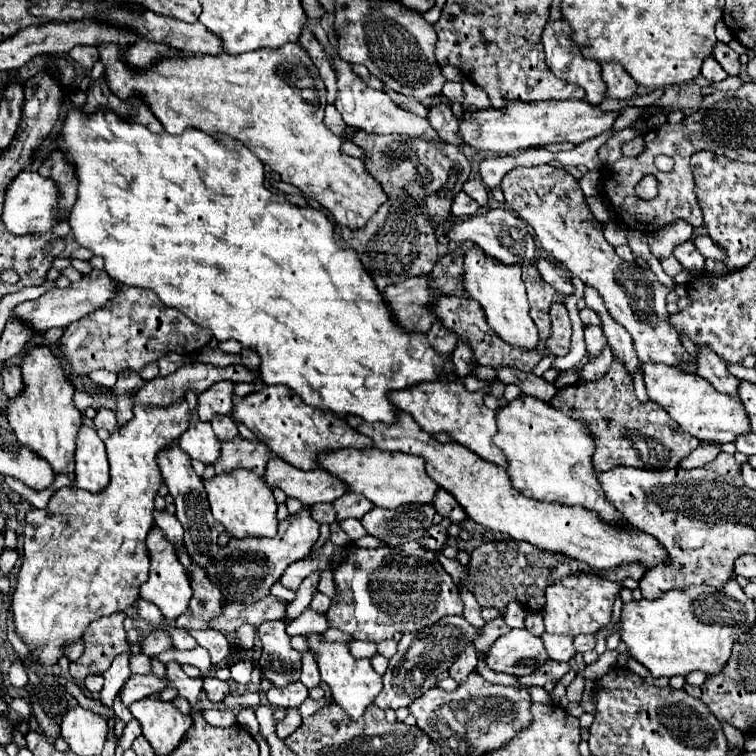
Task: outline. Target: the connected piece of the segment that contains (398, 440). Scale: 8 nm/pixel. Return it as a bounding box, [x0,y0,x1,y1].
[358,409,668,571]

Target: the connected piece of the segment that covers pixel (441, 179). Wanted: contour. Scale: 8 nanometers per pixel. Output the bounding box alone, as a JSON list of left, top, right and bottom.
[334,131,472,291]

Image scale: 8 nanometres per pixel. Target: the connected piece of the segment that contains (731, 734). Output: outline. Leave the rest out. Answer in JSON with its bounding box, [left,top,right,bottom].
[722,723,745,749]

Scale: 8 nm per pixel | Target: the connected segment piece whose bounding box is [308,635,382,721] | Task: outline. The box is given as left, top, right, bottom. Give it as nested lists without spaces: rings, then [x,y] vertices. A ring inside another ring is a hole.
[[[308,635],[308,649],[316,651],[322,681],[330,687],[334,703],[356,721],[382,691],[382,677],[372,669],[370,659],[354,659],[346,643],[322,643],[320,635]]]

